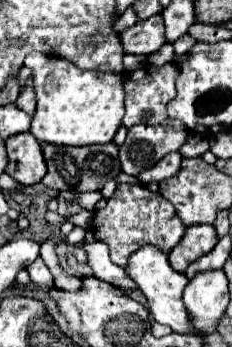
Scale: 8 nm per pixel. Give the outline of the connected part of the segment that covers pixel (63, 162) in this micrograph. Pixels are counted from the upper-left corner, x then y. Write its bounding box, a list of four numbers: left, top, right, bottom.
[42,142,122,192]

